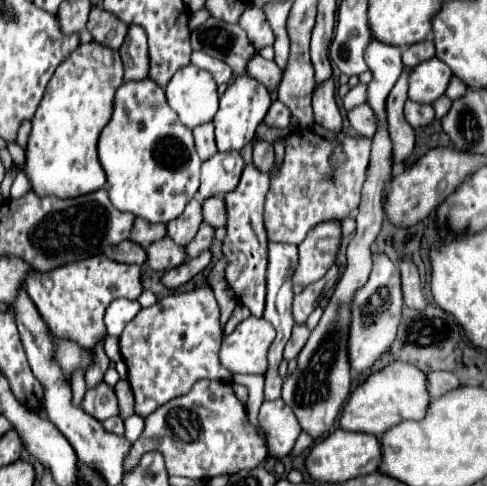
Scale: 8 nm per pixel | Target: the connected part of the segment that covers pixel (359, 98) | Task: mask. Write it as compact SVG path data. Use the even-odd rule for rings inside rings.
M359 83L357 87L353 87L353 89L347 93L347 97L343 99L343 107L345 107L347 111L351 111L353 107L363 105L363 103L367 103L367 87L365 87L363 83Z

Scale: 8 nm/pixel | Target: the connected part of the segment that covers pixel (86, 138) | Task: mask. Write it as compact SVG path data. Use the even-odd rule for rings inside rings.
M85 43L79 45L69 59L65 59L59 67L57 73L53 75L53 81L49 81L49 89L45 89L45 95L37 107L37 113L31 119L31 133L29 141L25 147L25 175L31 183L31 191L39 197L59 197L59 199L73 199L79 195L93 193L101 187L105 187L105 171L99 165L97 159L97 139L101 129L109 123L111 119L111 101L117 85L123 81L123 65L119 59L117 51L105 49L103 45L97 43Z

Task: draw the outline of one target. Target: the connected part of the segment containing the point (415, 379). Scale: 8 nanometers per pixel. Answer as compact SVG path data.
M395 361L383 367L381 371L369 375L367 381L361 383L351 393L347 405L343 407L339 425L345 431L363 431L381 437L385 431L389 431L393 425L401 421L409 421L409 419L419 421L421 417L425 417L429 401L431 395L427 391L427 375L409 363Z

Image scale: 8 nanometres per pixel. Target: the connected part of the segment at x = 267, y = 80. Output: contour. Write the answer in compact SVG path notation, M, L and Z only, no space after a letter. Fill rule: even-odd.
M255 53L247 61L247 75L257 79L259 83L263 83L269 91L281 81L281 69L277 67L277 63L263 59L259 53Z

